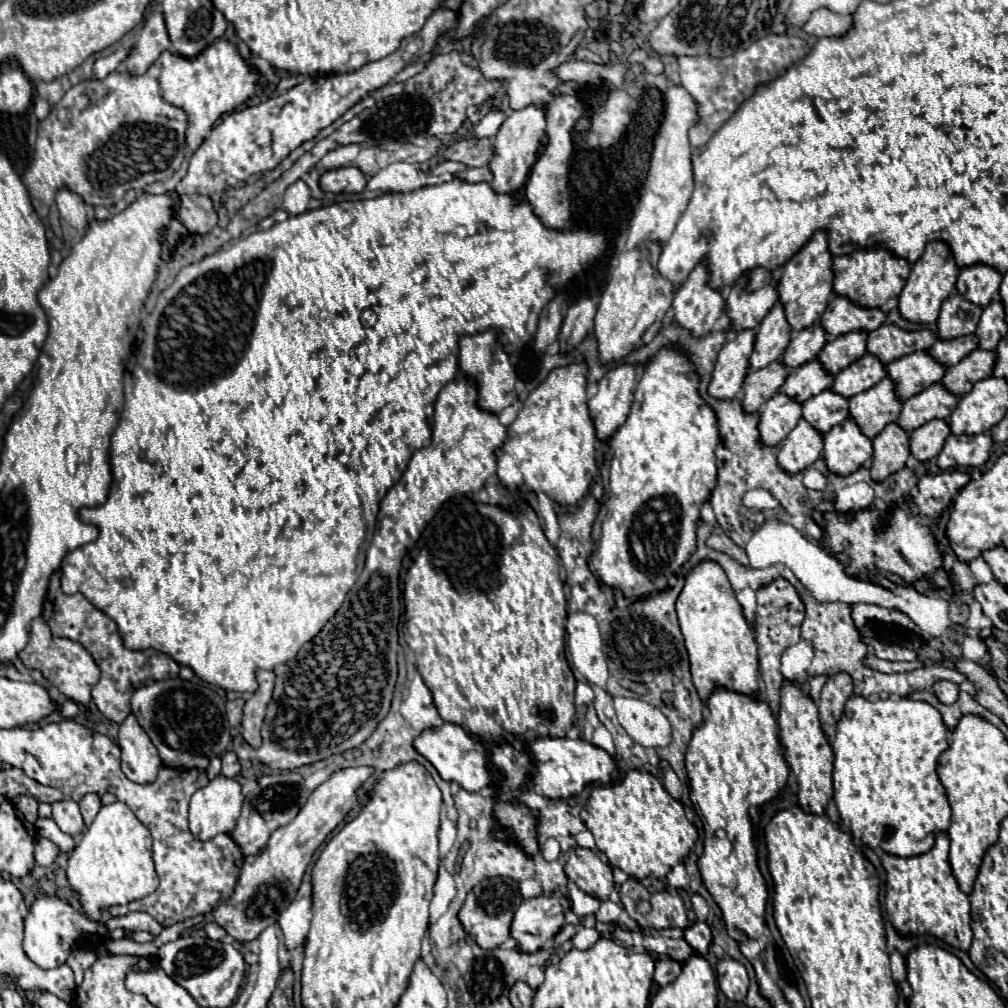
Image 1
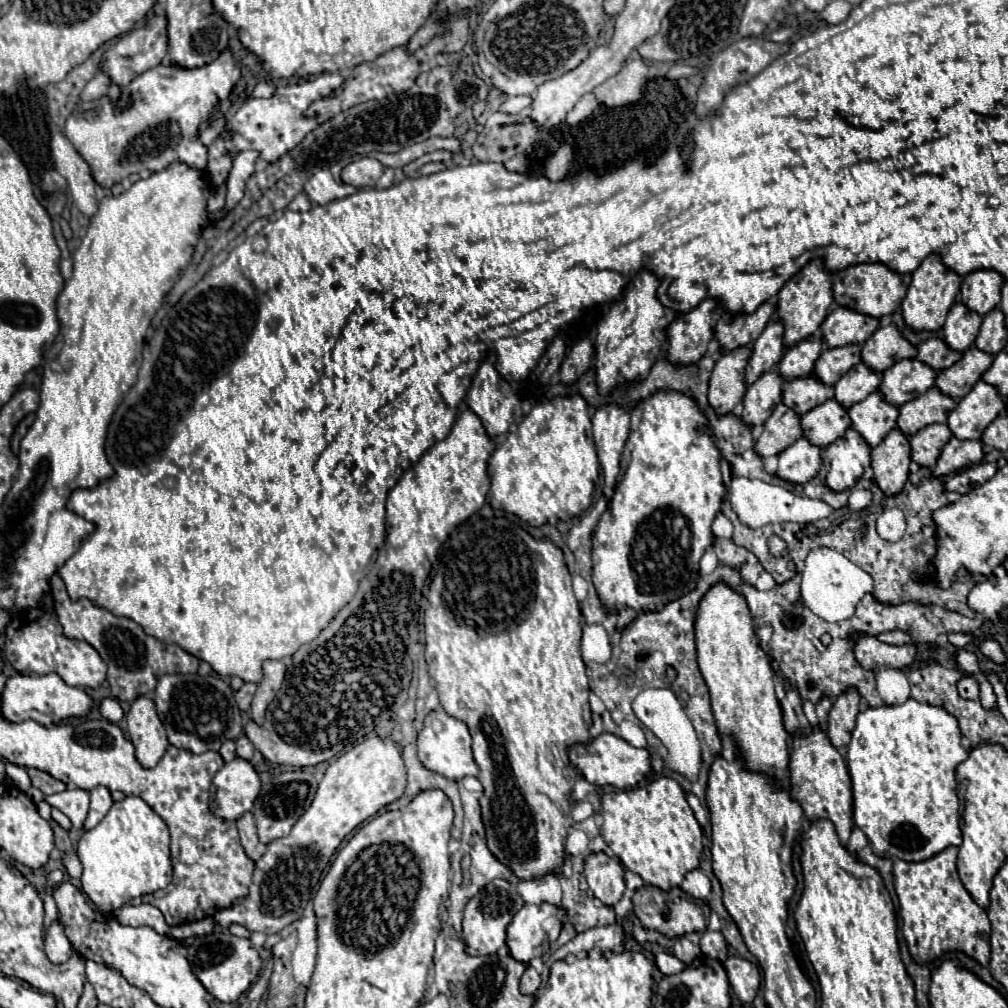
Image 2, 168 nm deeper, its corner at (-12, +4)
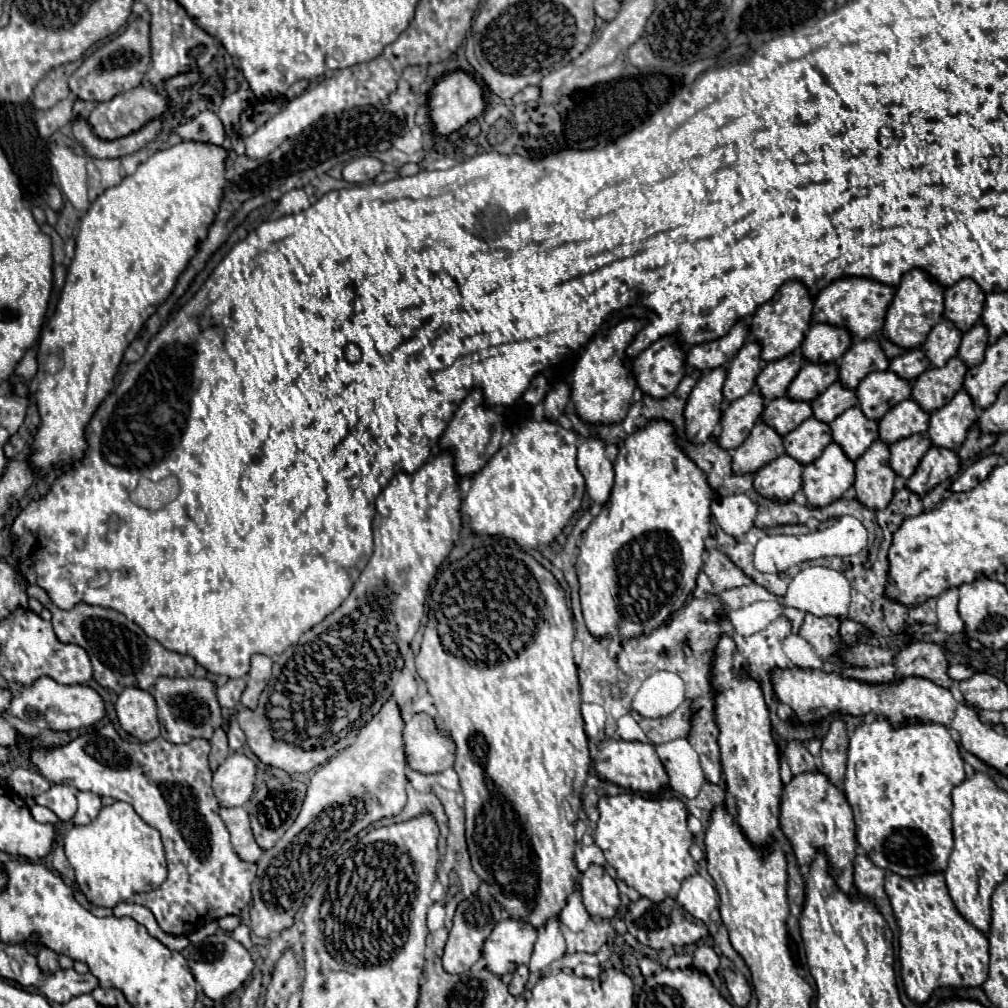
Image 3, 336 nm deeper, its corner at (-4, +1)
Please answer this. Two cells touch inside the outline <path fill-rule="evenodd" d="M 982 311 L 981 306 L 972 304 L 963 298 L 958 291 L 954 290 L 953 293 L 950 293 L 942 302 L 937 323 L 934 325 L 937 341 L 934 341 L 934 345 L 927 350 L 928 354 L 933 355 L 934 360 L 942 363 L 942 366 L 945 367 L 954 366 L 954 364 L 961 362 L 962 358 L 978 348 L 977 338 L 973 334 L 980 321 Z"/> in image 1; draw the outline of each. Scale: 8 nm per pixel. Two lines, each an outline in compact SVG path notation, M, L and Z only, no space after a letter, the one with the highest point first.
M958 291L950 293L943 300L934 328L937 339L953 340L973 335L983 308L963 298Z
M968 335L953 338L953 340L937 339L927 352L933 355L936 362L942 363L942 366L949 367L961 362L962 358L968 356L976 348L978 348L976 336Z

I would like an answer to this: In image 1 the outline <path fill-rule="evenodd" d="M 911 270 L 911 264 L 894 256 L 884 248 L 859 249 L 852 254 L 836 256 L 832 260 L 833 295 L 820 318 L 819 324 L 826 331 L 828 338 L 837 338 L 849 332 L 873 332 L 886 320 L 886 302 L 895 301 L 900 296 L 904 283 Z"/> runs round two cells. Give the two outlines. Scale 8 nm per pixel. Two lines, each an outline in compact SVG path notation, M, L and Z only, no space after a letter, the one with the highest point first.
M884 248L859 249L852 254L836 256L832 260L833 295L849 298L850 302L858 306L884 309L886 302L892 298L895 301L900 296L904 283L911 270L911 264L894 256Z
M832 295L819 324L828 338L837 338L849 332L873 332L885 323L886 310L858 306L844 296Z

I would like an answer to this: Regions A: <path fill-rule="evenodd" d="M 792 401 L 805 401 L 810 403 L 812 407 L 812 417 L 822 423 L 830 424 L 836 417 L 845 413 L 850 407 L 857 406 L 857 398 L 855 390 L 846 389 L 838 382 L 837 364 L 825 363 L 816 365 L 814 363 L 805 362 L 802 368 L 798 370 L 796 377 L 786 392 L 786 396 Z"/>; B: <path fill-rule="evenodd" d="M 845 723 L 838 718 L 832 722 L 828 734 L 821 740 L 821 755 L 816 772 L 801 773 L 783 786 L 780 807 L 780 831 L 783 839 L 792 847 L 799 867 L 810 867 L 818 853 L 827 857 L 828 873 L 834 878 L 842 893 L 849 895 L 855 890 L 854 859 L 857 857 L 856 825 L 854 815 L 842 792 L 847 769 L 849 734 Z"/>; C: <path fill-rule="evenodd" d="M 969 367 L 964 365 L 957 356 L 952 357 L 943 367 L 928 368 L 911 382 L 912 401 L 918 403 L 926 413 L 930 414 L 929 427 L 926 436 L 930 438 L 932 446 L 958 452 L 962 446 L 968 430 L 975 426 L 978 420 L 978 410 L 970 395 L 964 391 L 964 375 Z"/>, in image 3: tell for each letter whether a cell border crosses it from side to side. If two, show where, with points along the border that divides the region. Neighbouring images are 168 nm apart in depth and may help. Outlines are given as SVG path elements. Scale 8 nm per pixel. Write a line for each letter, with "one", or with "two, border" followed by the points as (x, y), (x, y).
A: two, border (837, 380), (819, 393), (810, 403)
B: two, border (818, 768), (833, 784), (840, 787)
C: two, border (962, 387), (948, 402), (928, 413)

